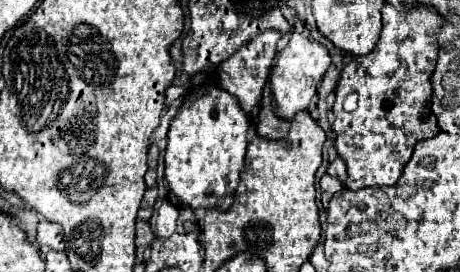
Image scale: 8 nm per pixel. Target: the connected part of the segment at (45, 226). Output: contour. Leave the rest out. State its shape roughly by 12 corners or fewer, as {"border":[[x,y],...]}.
{"border":[[49,220],[37,226],[37,244],[59,250],[61,226]]}

